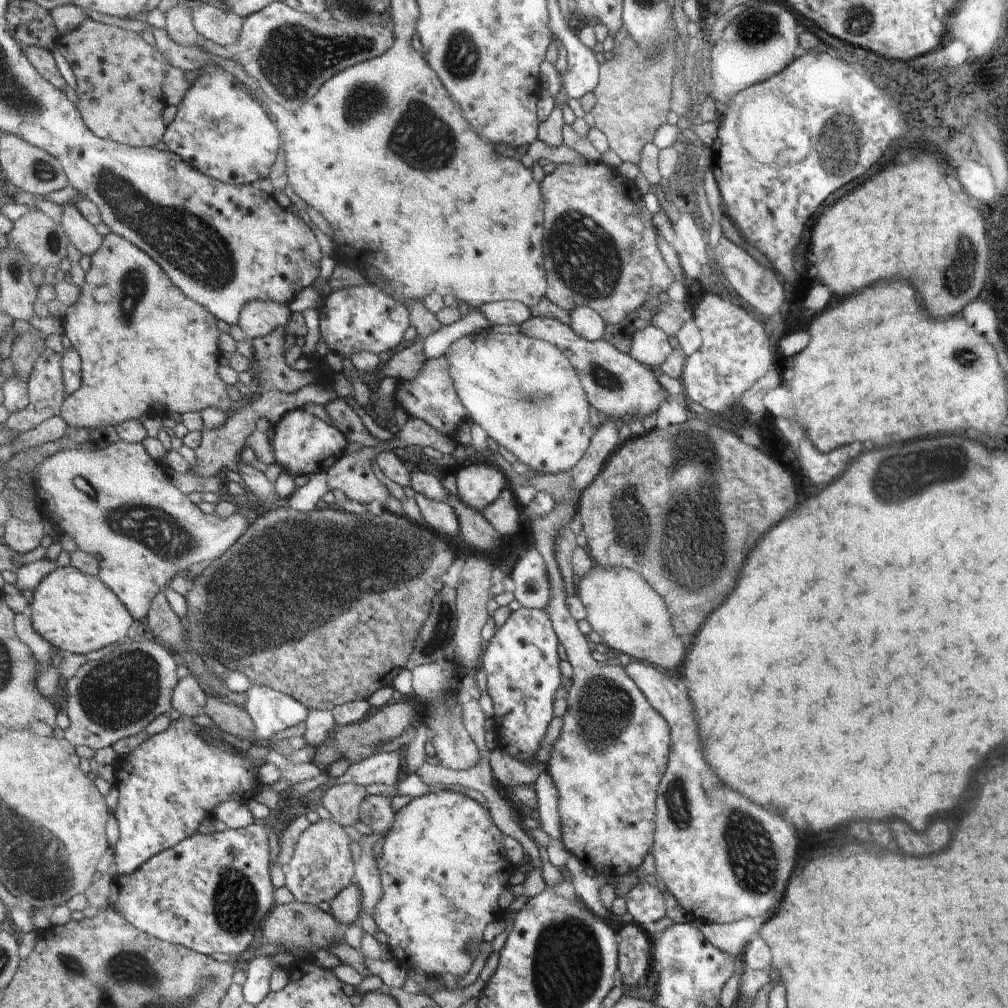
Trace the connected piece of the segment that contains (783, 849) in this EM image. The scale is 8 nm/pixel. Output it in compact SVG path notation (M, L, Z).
M632 660L627 666L623 667L627 674L639 685L643 694L650 700L650 703L658 710L670 723L672 743L670 752L670 761L668 764L667 772L663 777L662 784L658 790L657 802L657 826L654 834L654 846L652 853L656 858L656 878L662 880L678 904L683 908L683 912L688 918L702 918L704 921L710 923L717 923L726 925L735 921L741 921L744 918L767 918L772 914L771 910L775 911L778 902L782 899L783 890L785 890L785 882L793 870L793 862L795 862L795 836L791 832L791 828L781 822L779 816L773 816L771 812L751 804L749 800L745 800L743 796L739 796L737 792L733 792L725 783L721 782L717 775L707 766L707 762L703 760L704 754L702 753L701 735L697 734L696 718L694 717L694 704L691 698L687 696L687 692L681 692L671 680L669 680L669 673L657 670L655 666L649 666L645 662Z

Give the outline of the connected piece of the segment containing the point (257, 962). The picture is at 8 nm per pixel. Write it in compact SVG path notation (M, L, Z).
M256 956L248 965L243 985L245 1000L257 1007L270 993L271 976L278 965L271 956Z

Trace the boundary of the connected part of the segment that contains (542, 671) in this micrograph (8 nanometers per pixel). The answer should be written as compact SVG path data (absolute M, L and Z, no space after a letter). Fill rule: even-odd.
M521 607L512 612L509 620L496 630L493 639L485 644L481 668L487 677L488 695L494 702L494 727L499 736L499 748L519 762L529 763L536 760L537 750L547 734L549 723L555 716L555 696L563 684L563 672L559 659L559 638L554 623L546 610Z

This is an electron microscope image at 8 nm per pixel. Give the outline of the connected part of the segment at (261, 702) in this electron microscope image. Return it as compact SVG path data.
M249 685L247 690L247 703L244 705L244 710L247 710L248 715L251 716L256 728L256 736L252 741L253 744L267 748L266 741L271 740L274 732L281 729L283 726L291 726L299 724L299 722L306 722L308 720L309 709L307 709L301 702L295 700L287 694L280 691L268 688L267 686Z

